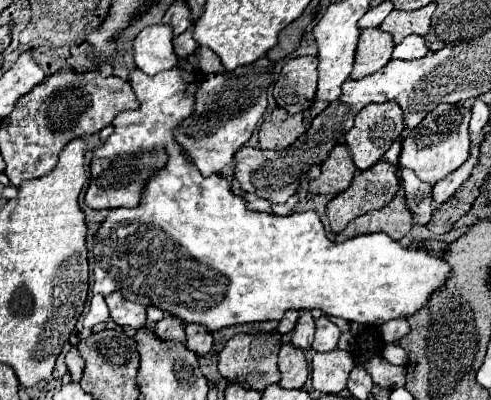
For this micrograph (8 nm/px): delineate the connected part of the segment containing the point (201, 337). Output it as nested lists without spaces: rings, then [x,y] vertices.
[[[187,324],[185,332],[187,332],[187,348],[191,352],[195,352],[197,356],[205,356],[211,350],[213,336],[203,324]]]

